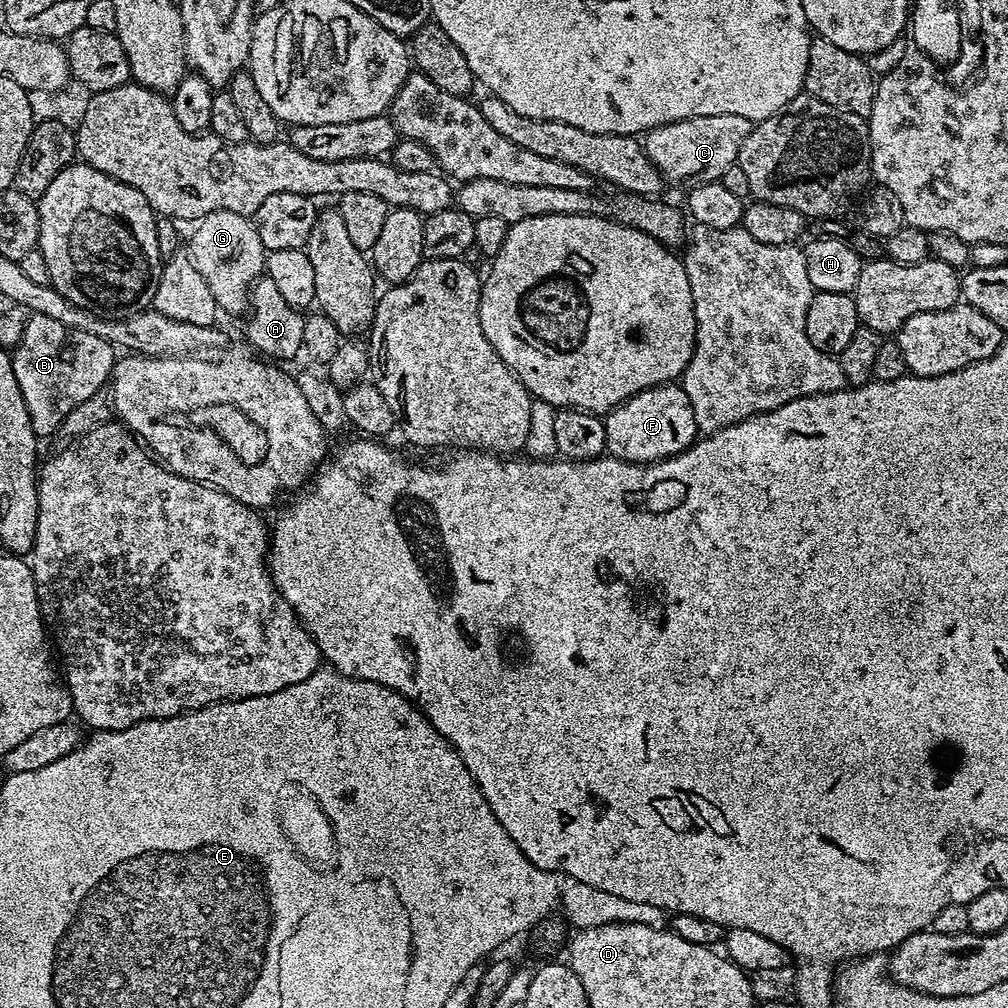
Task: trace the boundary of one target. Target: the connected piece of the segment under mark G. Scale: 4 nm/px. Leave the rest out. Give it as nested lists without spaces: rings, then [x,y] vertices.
[[[218,210],[195,221],[193,228],[196,229],[192,232],[192,241],[189,244],[187,241],[186,251],[194,266],[198,266],[198,274],[206,278],[217,309],[221,313],[247,313],[252,286],[266,272],[266,249],[262,246],[262,238],[258,238],[255,223],[242,214]]]

